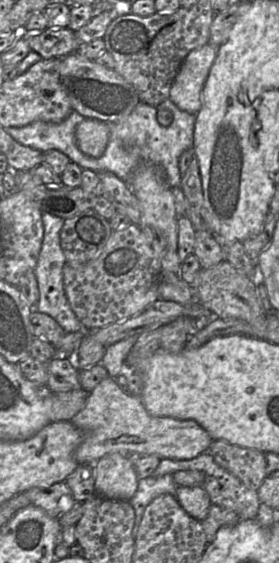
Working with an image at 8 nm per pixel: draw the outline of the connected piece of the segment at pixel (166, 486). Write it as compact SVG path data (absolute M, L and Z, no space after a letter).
M172 474L139 478L137 490L129 500L135 512L133 537L137 534L143 513L148 504L160 495L170 494L175 497L177 489L178 485L174 482Z

